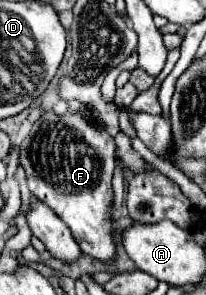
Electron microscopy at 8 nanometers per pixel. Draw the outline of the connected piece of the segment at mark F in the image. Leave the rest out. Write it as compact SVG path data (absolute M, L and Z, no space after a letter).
M47 112L33 124L27 138L19 144L19 164L27 174L31 194L45 202L49 208L53 208L53 212L71 228L73 238L77 240L81 250L103 262L113 260L115 244L111 238L109 206L113 200L111 178L115 170L115 142L109 132L103 130L97 122L81 118L79 114L57 116L53 112Z

